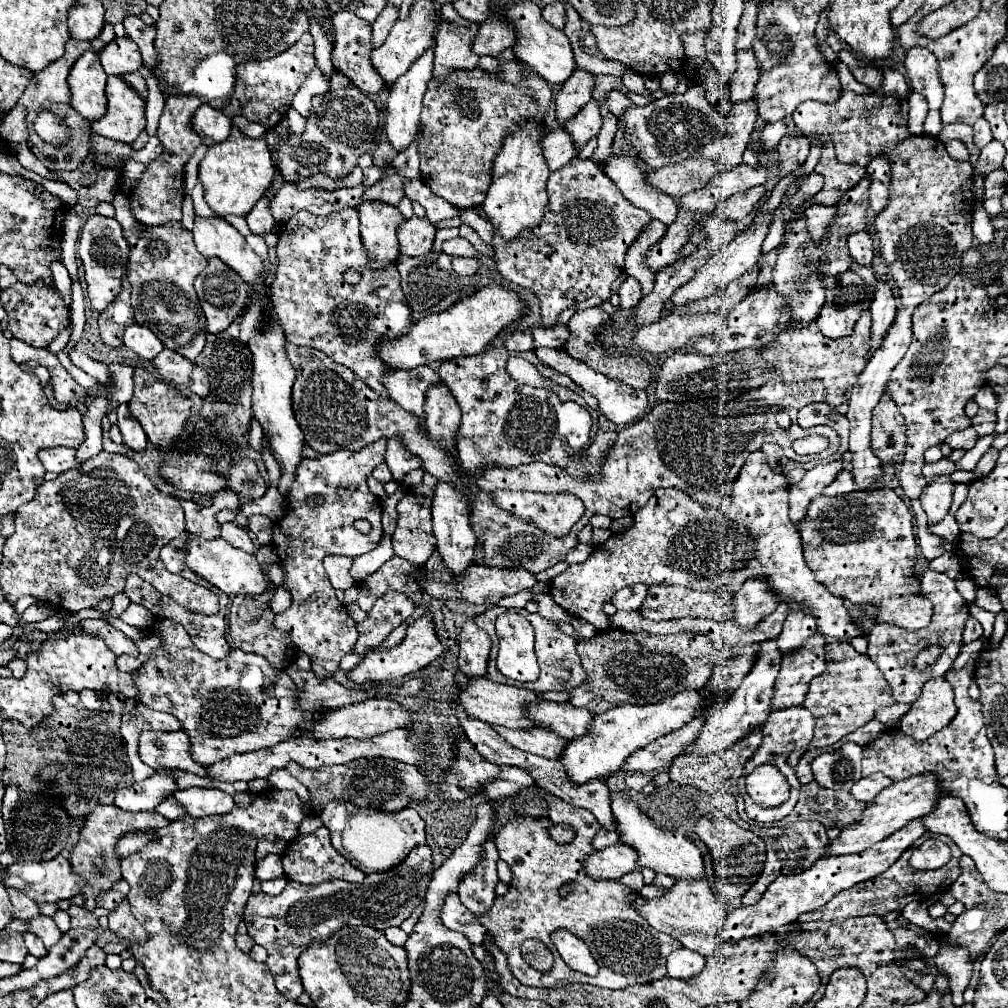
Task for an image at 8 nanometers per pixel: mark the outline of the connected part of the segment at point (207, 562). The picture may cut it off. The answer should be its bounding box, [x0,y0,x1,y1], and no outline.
[185,532,271,594]

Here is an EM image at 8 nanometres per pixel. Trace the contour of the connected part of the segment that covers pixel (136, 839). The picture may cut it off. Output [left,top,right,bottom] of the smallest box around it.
[117,834,153,858]

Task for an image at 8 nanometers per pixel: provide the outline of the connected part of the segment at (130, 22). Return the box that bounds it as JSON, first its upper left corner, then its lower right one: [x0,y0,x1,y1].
[123,16,157,68]

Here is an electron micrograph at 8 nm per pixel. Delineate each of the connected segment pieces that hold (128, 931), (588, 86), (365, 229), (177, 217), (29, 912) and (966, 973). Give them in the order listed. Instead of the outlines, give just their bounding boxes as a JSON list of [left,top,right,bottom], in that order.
[[109,900,149,944],[557,68,595,124],[357,202,403,270],[129,96,201,226],[7,888,37,920],[935,936,973,992]]

